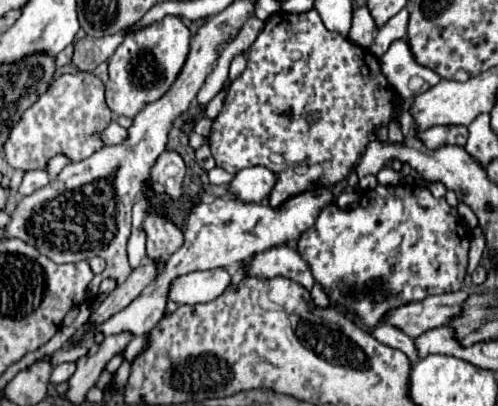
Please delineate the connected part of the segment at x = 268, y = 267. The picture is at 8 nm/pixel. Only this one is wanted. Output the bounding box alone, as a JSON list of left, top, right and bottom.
[248,246,314,290]

